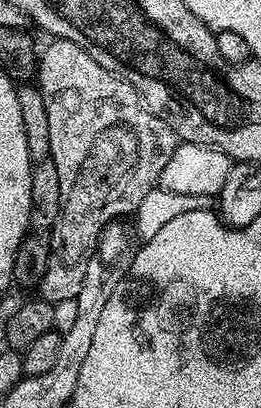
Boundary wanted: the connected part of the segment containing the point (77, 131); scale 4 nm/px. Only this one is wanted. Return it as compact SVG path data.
M57 39L51 40L49 43L51 45L46 50L44 48L41 50L38 59L36 86L43 95L44 111L48 113L48 138L51 144L49 160L54 162L56 175L60 175L60 203L62 206L58 212L54 228L49 230L50 254L48 255L48 271L44 271L44 279L37 285L36 293L41 300L53 303L55 301L63 301L64 299L74 299L80 295L80 287L84 287L84 275L88 271L88 265L95 260L101 232L104 231L106 225L113 221L126 219L134 215L137 208L140 207L140 203L143 202L144 195L147 195L148 191L159 188L160 171L164 171L164 166L167 165L168 159L172 159L172 151L180 142L175 137L172 127L168 127L168 123L161 121L143 103L142 96L134 90L132 83L128 83L120 75L108 71L108 67L100 67L100 63L96 63L96 59L92 59L92 55L88 55L88 51L76 47L76 43L68 43L67 41Z

